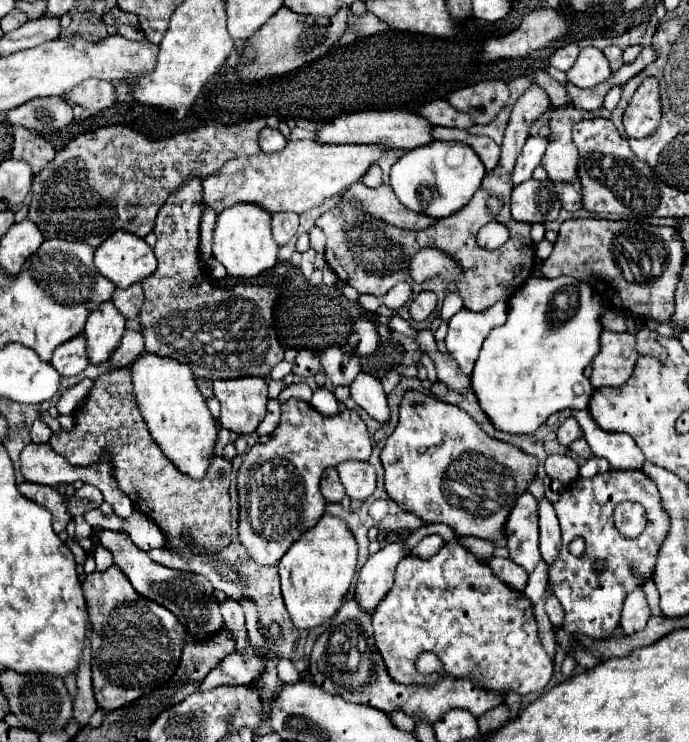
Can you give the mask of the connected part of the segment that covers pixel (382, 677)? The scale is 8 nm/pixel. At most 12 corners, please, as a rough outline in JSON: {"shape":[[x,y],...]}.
{"shape":[[354,597],[316,639],[310,677],[344,701],[432,723],[504,703],[466,679],[388,677]]}

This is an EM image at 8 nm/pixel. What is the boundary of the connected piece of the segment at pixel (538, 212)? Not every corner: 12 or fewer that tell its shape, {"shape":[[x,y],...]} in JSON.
{"shape":[[528,179],[512,191],[516,221],[544,223],[560,213],[550,179]]}

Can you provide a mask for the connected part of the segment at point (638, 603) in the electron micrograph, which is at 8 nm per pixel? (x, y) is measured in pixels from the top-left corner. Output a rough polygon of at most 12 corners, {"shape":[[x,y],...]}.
{"shape":[[642,589],[624,601],[620,627],[624,633],[644,629],[650,607]]}

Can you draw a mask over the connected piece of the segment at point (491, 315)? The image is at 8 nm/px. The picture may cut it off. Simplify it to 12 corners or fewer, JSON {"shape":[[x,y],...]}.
{"shape":[[508,303],[460,309],[448,323],[446,349],[472,373],[488,333],[502,325]]}

